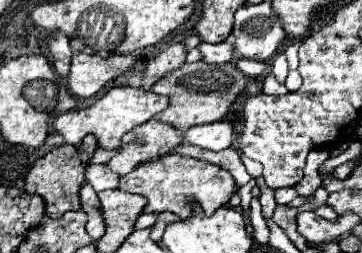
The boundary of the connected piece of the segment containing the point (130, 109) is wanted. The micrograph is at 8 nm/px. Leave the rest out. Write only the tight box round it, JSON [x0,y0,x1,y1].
[52,87,168,149]

